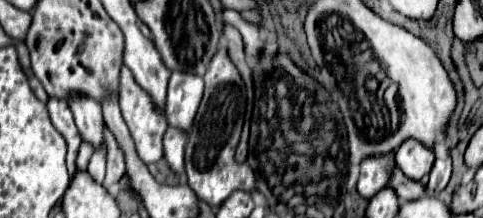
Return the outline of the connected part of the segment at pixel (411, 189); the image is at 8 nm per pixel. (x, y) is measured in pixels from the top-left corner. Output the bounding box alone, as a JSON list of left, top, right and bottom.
[387,167,425,201]

